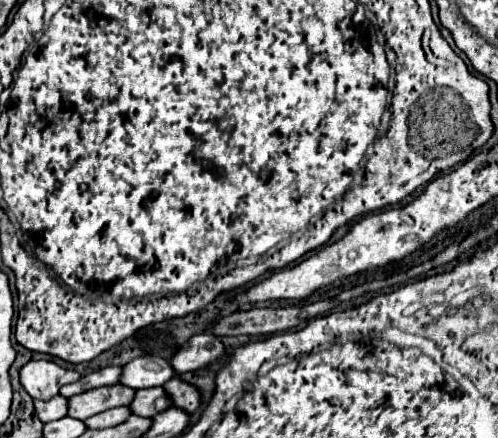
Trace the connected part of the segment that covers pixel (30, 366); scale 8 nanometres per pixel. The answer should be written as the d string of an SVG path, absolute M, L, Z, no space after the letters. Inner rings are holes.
M30 361L20 369L20 383L32 399L50 399L66 383L80 379L80 373L74 369L64 369L54 361Z

